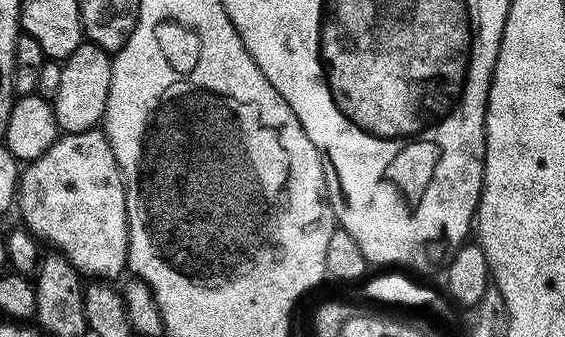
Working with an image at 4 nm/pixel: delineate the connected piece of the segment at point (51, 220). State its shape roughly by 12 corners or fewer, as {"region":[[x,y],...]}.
{"region":[[64,133],[23,166],[18,213],[88,279],[128,269],[108,136]]}

